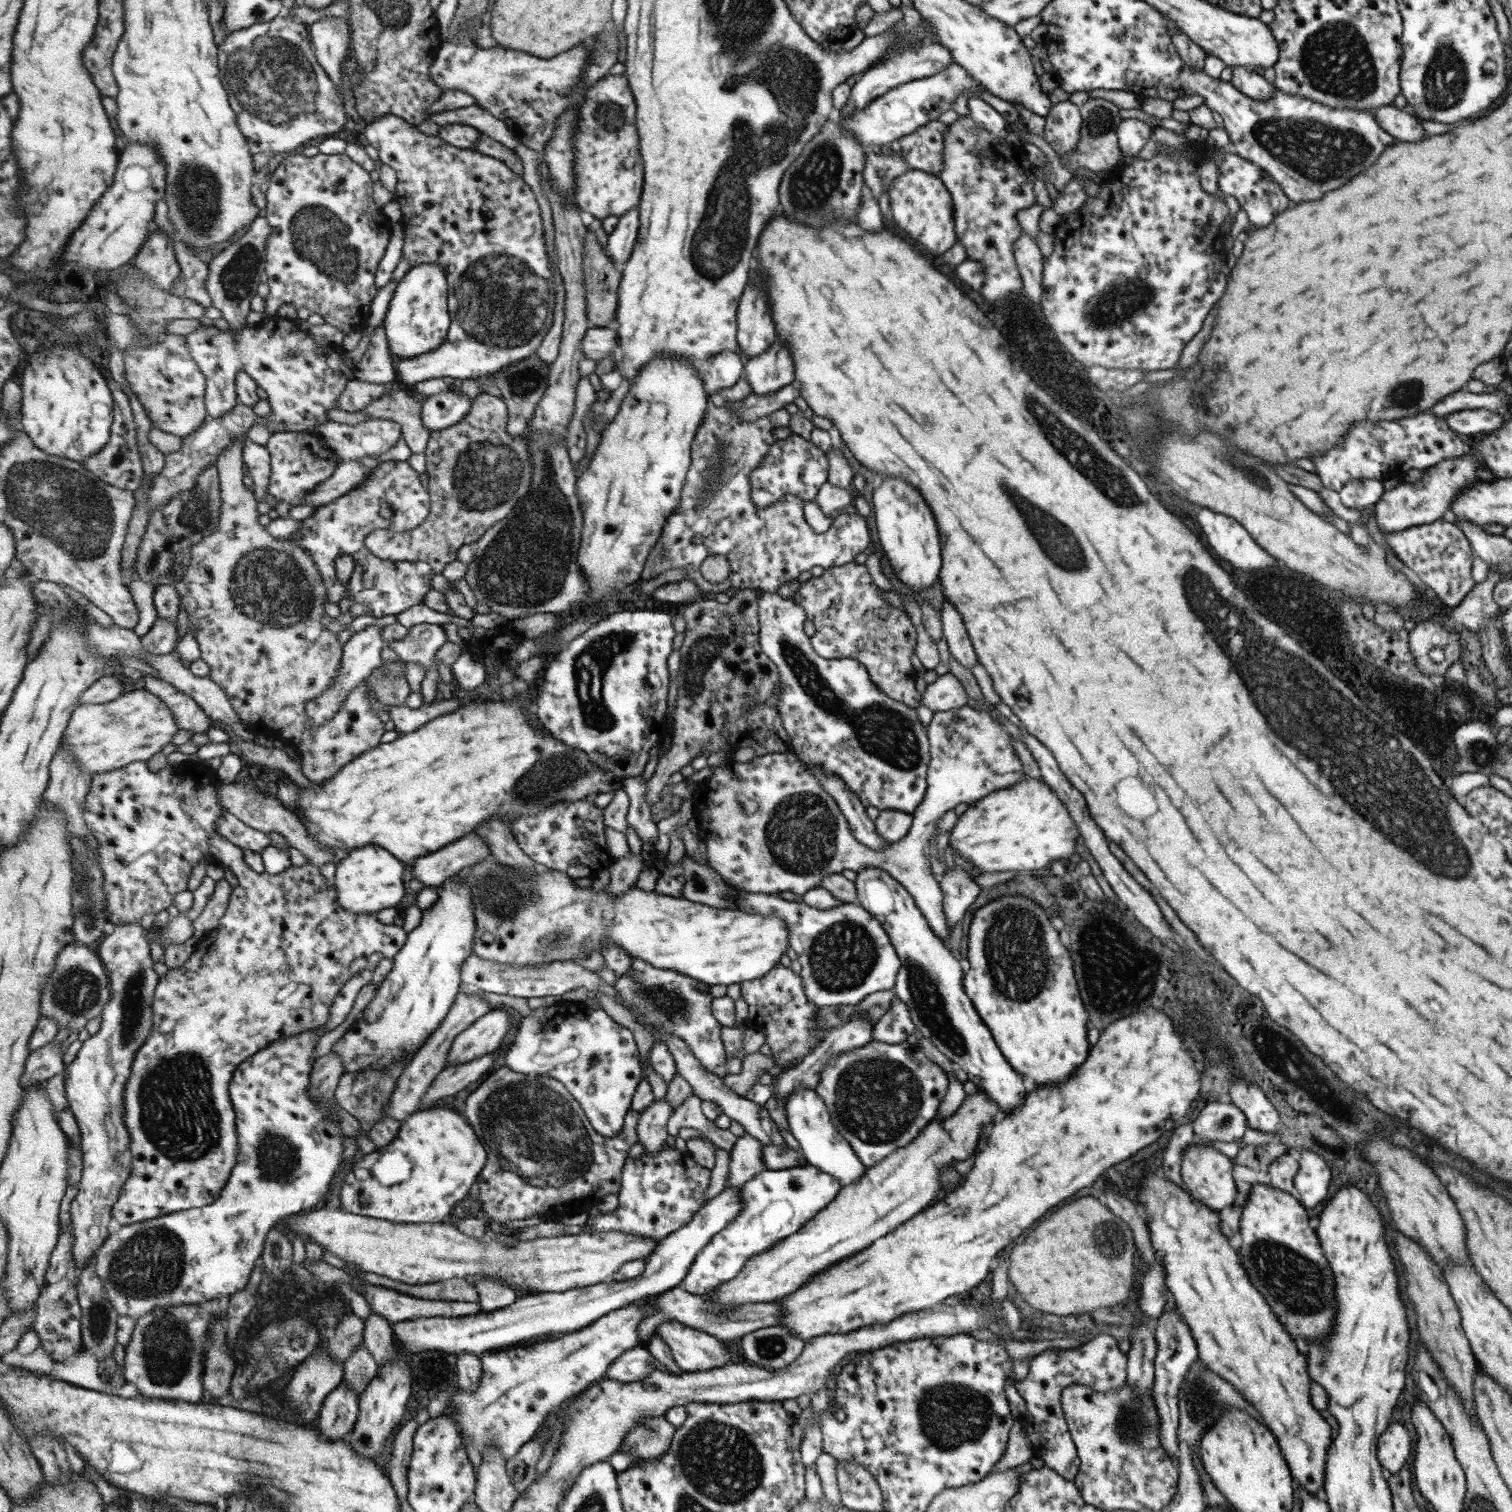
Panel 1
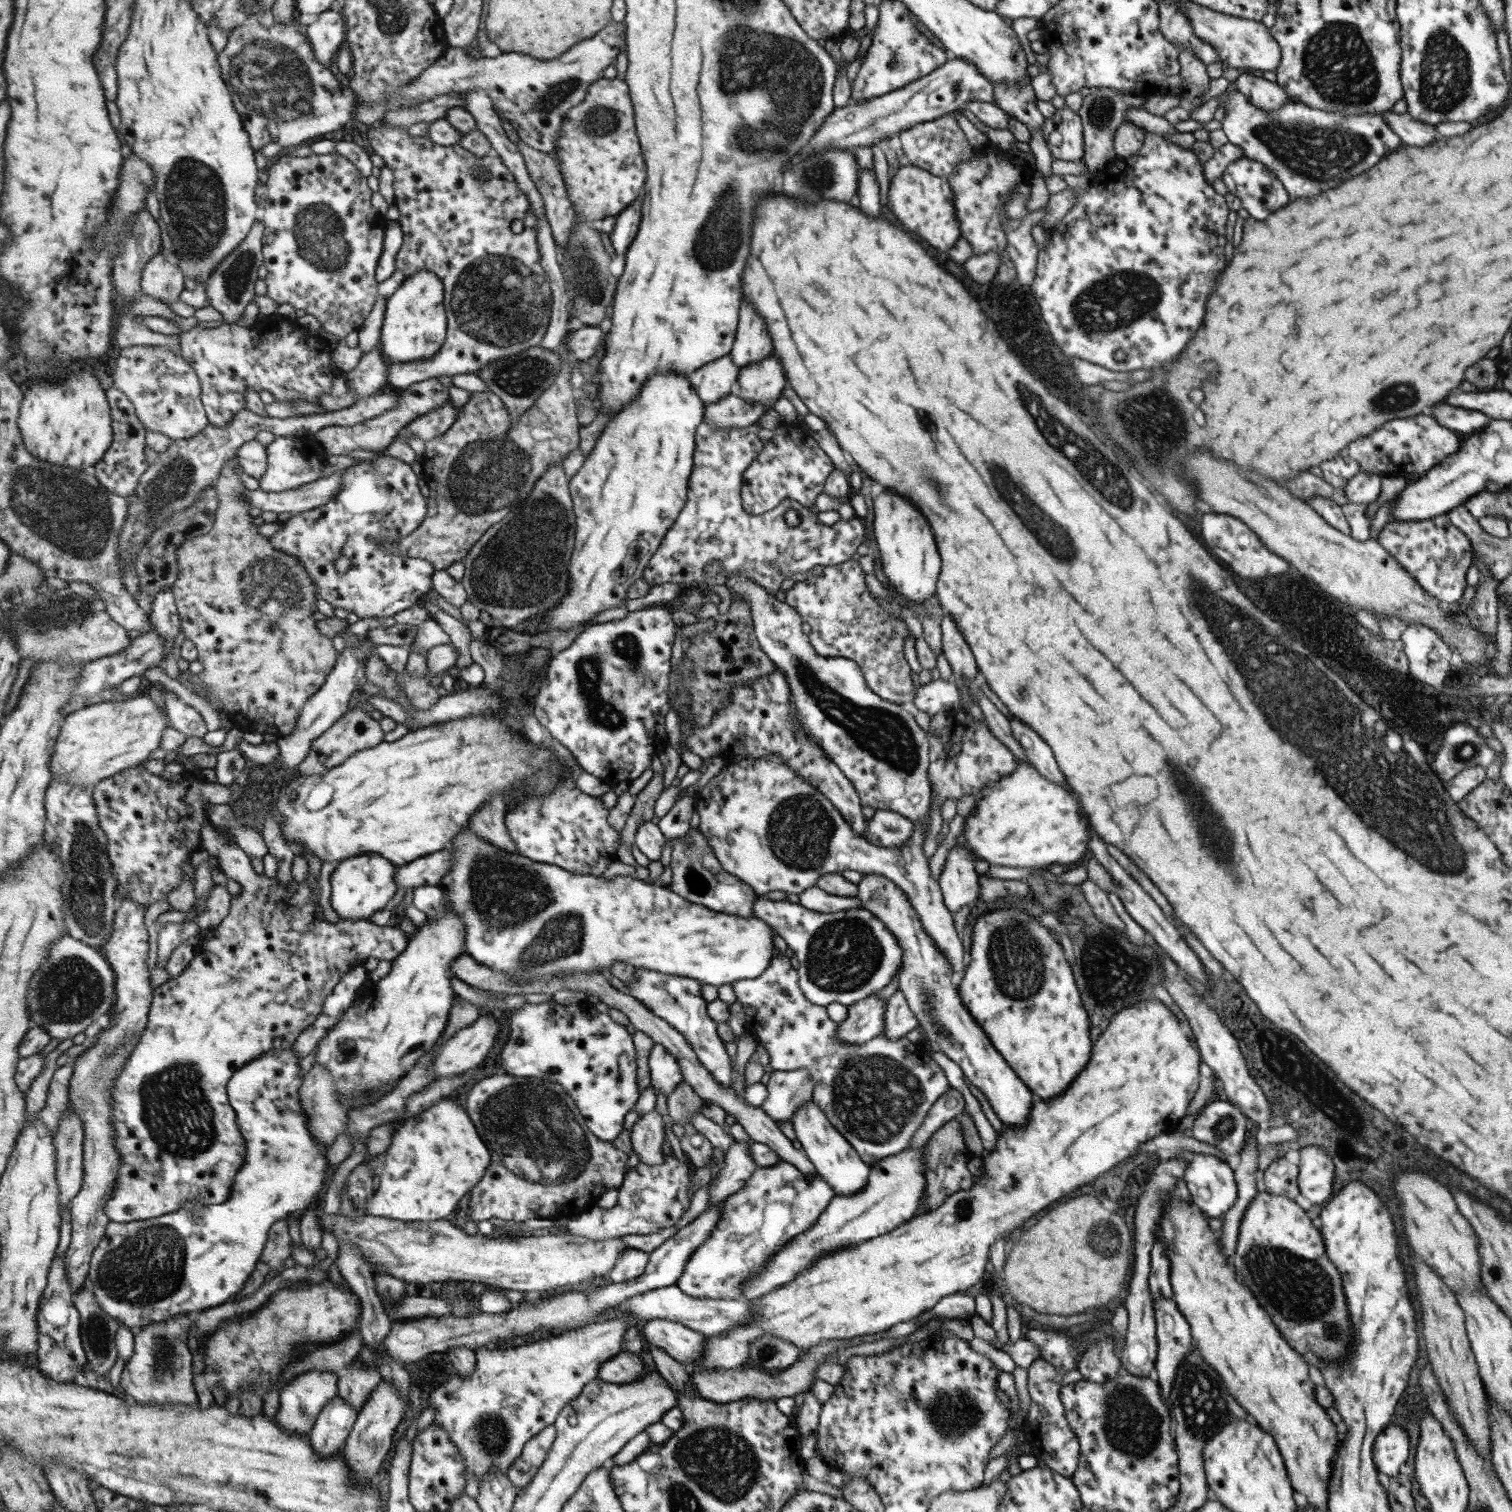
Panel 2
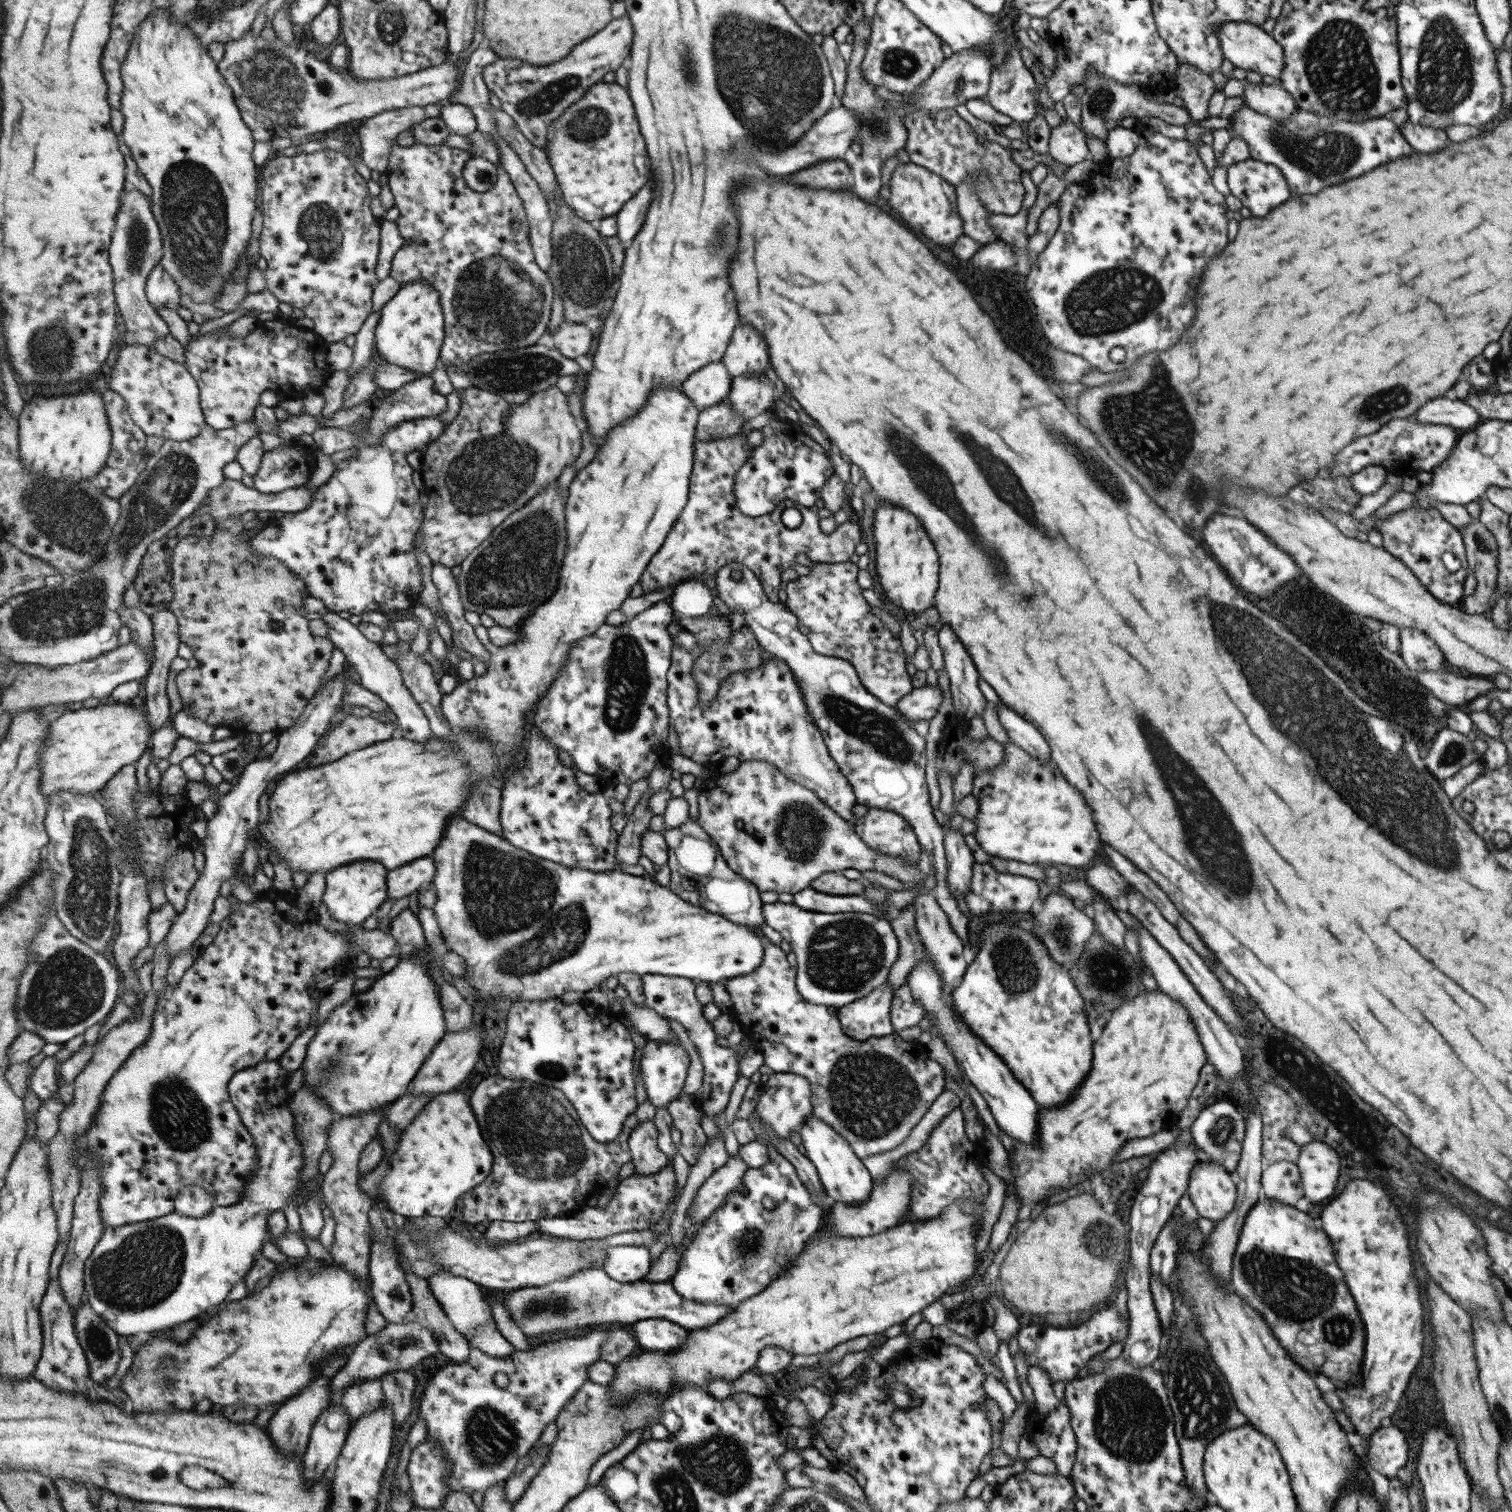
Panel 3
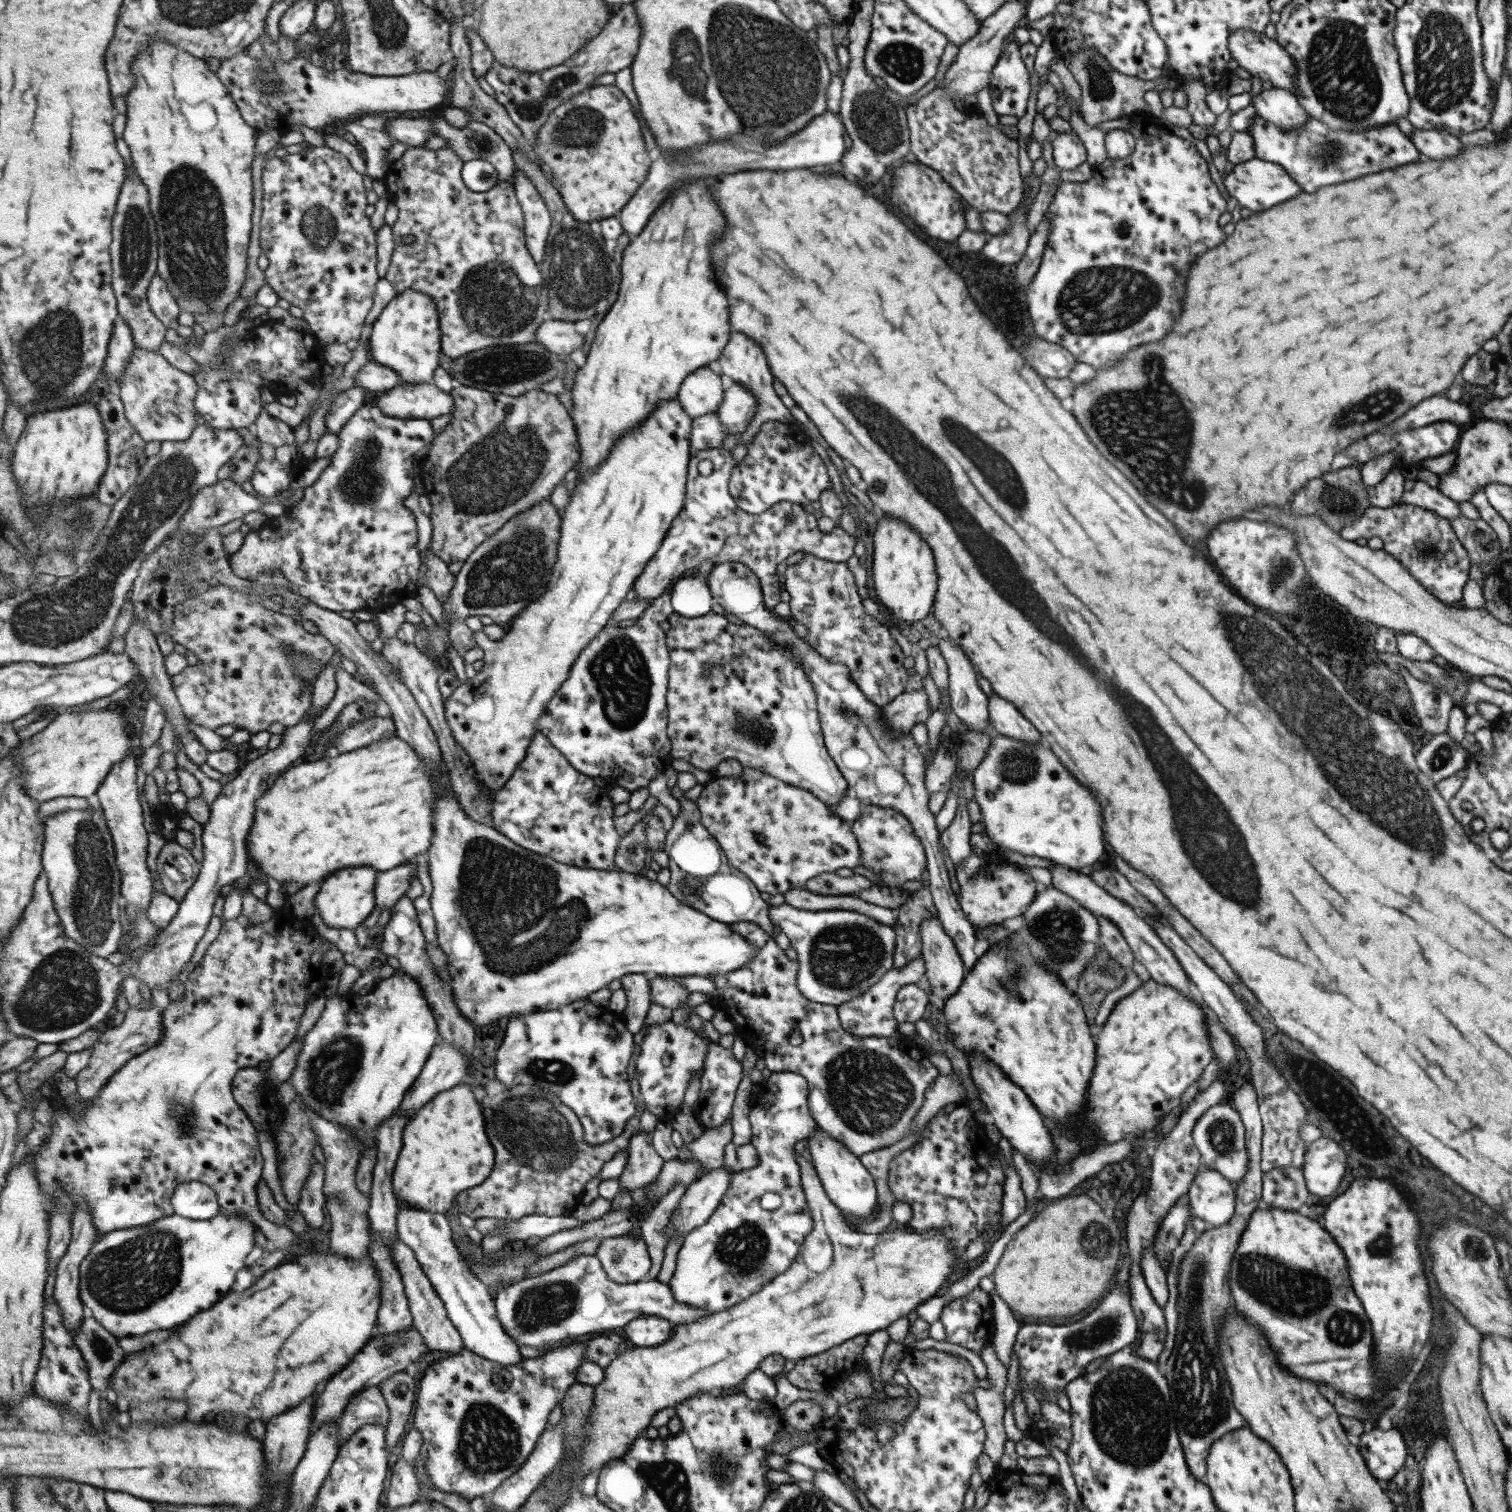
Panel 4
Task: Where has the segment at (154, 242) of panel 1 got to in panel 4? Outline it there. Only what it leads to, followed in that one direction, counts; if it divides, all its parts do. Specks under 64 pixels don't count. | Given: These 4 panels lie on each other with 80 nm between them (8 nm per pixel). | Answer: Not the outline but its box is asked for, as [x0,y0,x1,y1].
[148,274,181,329]

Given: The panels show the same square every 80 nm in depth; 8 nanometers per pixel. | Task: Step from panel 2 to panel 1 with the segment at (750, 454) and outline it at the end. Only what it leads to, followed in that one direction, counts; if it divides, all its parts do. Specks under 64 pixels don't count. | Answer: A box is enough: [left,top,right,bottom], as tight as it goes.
[643,373,869,593]

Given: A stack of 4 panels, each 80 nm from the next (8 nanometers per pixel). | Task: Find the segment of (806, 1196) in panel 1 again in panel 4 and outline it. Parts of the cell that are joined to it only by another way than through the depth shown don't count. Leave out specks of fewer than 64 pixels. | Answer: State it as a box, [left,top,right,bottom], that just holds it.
[668,1073,816,1313]

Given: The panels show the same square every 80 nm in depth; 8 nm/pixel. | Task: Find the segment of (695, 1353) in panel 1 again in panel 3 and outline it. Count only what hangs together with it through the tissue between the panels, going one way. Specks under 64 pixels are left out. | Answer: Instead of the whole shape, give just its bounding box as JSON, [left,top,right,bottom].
[628,1317,688,1351]

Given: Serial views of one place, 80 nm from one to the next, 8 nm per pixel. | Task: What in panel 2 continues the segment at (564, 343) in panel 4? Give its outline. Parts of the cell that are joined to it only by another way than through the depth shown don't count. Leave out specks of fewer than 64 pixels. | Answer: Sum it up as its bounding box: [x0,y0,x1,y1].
[564,325,606,361]

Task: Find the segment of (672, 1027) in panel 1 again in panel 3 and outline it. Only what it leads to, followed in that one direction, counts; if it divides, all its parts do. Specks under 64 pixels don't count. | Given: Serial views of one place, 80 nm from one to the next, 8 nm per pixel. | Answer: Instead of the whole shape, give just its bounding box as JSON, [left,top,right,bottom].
[640,974,738,1122]

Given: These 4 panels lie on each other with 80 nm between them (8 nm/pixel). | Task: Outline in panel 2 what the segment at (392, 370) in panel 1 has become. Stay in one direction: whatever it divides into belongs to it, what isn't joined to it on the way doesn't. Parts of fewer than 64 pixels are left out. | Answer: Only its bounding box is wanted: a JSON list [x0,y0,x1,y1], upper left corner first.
[347,344,389,399]

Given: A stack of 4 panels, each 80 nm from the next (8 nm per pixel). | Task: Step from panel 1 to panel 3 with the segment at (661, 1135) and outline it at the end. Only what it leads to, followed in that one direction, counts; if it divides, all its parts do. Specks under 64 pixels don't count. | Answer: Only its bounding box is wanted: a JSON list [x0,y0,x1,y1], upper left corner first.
[628,1120,669,1174]

